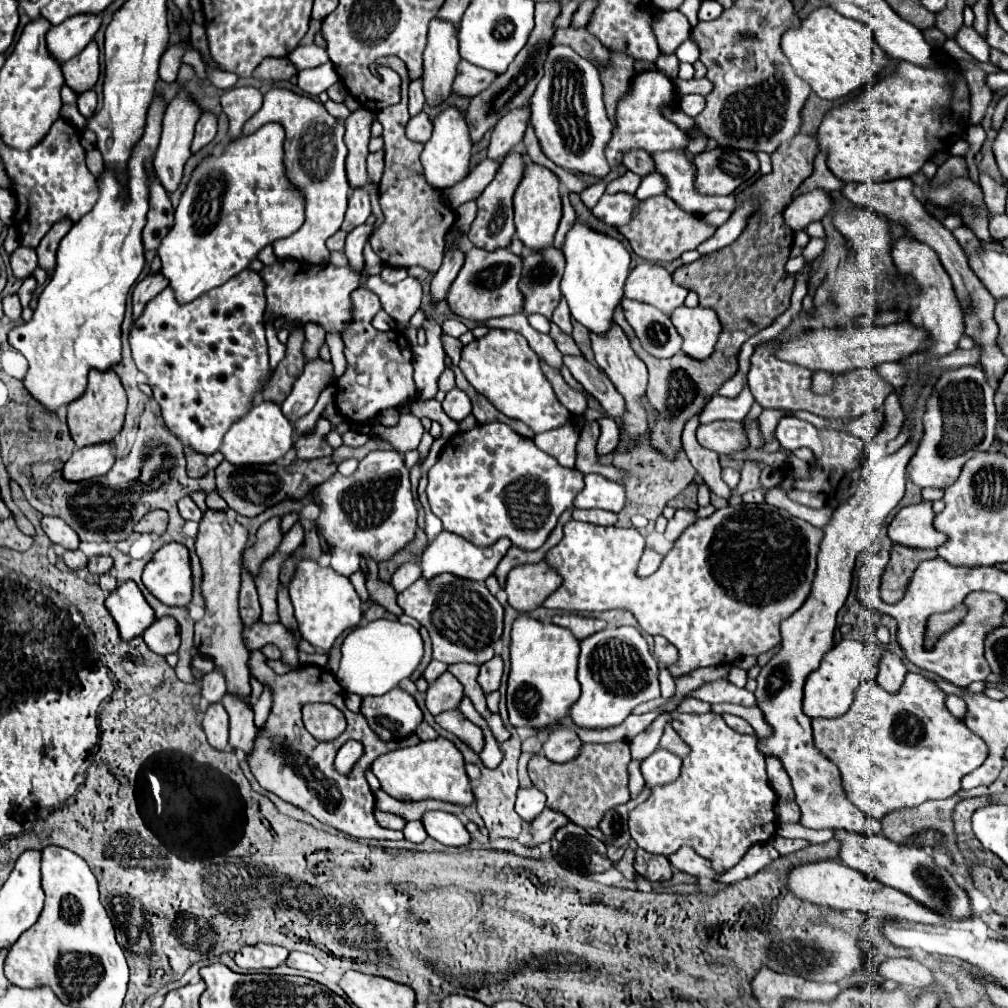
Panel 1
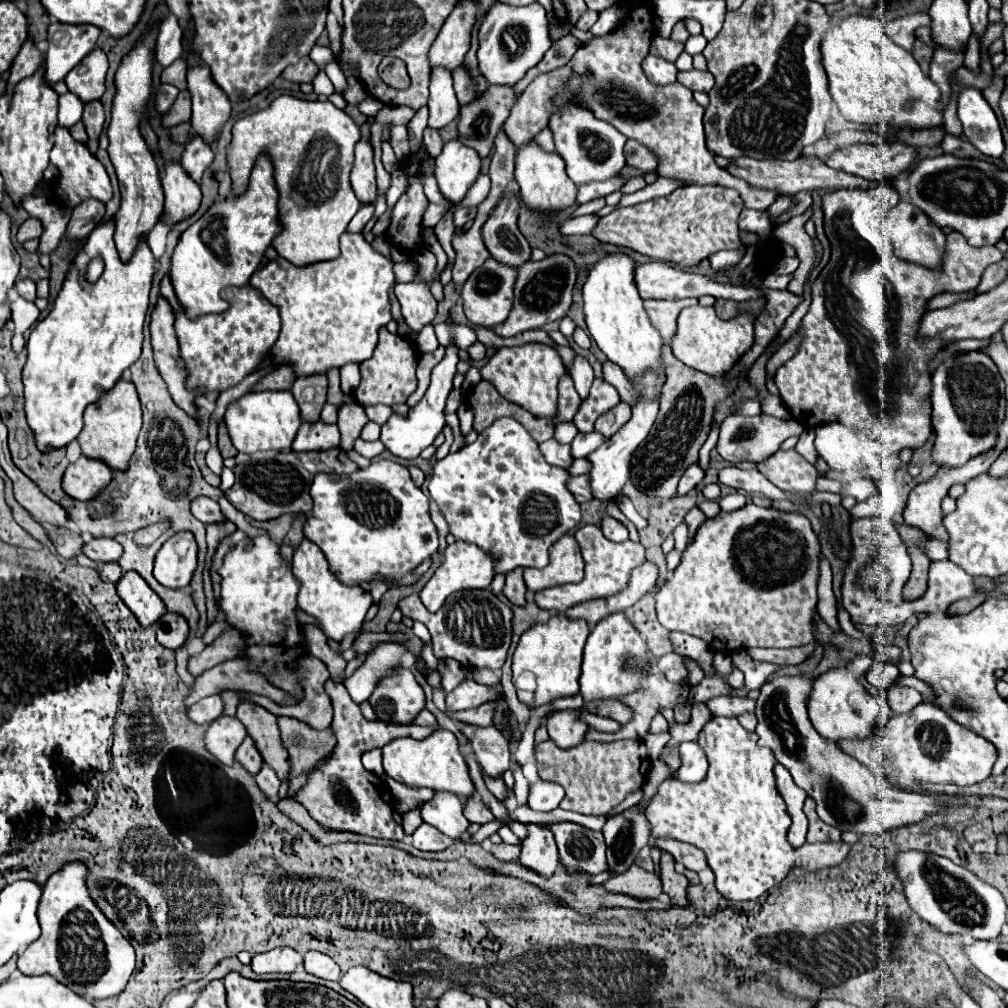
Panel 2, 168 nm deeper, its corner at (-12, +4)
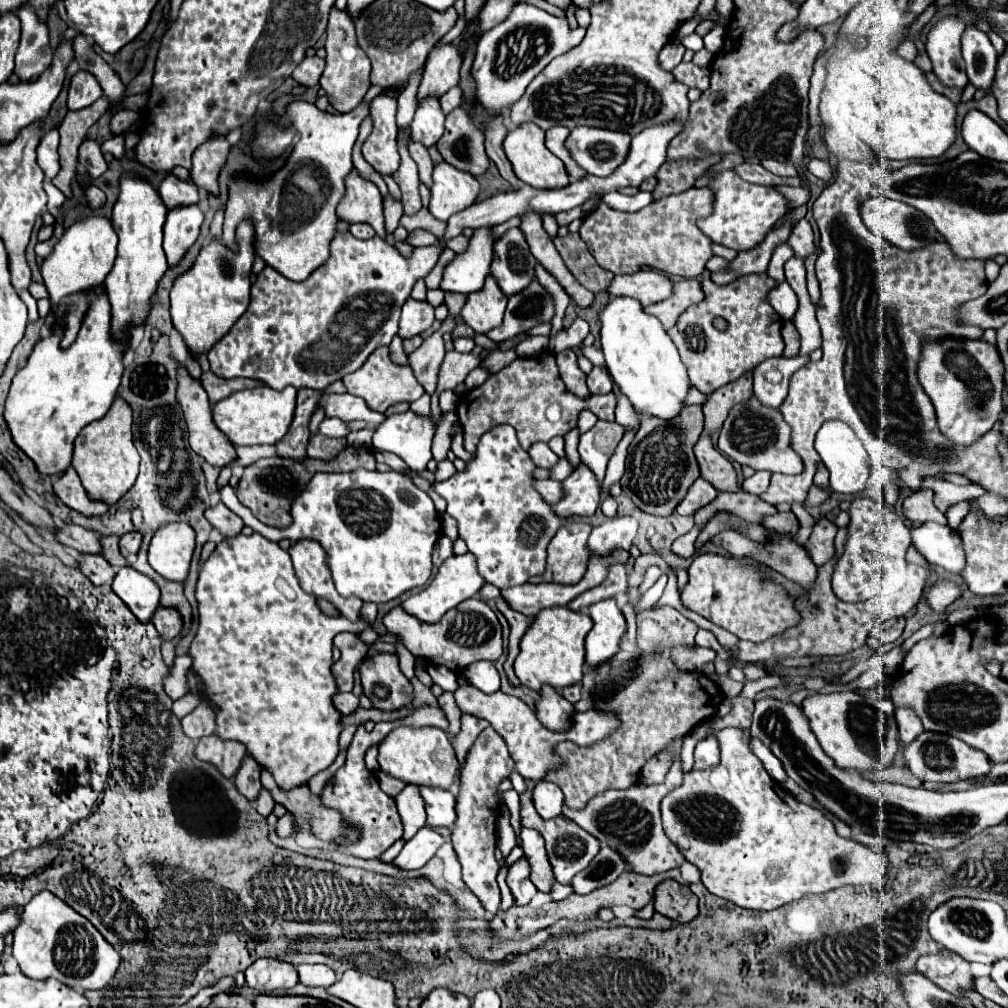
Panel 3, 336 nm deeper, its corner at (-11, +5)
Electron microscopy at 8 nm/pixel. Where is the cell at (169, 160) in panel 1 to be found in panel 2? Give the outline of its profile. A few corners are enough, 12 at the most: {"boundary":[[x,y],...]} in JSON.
{"boundary":[[180,160],[162,178],[166,224],[194,214],[200,188]]}

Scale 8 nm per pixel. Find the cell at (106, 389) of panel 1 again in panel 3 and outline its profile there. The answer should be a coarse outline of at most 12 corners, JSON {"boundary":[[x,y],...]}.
{"boundary":[[117,397],[75,439],[91,501],[113,505],[139,475],[131,407]]}

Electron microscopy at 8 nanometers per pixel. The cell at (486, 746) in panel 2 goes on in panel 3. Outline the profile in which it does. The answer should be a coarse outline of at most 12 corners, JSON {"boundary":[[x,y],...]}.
{"boundary":[[487,727],[471,747],[451,829],[463,883],[491,915],[497,785],[511,763]]}

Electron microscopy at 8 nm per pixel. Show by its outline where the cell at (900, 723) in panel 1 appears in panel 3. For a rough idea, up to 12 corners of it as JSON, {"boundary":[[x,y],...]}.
{"boundary":[[919,735],[905,747],[921,781],[983,777],[987,755],[961,739]]}

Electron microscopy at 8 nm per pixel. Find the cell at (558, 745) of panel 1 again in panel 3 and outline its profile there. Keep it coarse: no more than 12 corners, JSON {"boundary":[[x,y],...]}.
{"boundary":[[555,687],[535,701],[537,719],[551,731],[565,731],[573,705]]}

